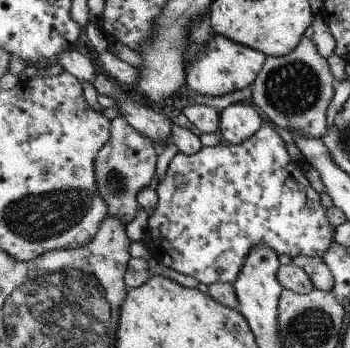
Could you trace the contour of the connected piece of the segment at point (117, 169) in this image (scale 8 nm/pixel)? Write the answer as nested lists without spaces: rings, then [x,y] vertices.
[[[119,116],[111,120],[109,141],[97,152],[96,155],[96,180],[98,192],[108,205],[108,216],[120,217],[130,228],[137,228],[135,215],[140,207],[136,198],[137,192],[143,187],[149,186],[153,175],[155,175],[155,164],[159,152],[156,150],[154,141],[138,132],[126,119]]]

